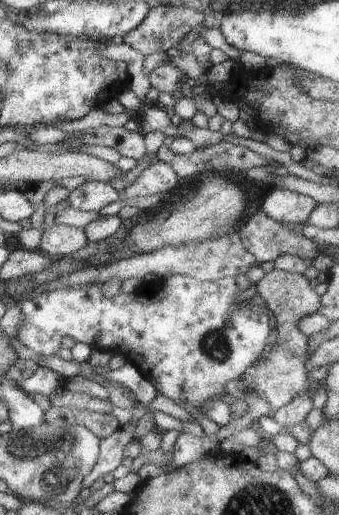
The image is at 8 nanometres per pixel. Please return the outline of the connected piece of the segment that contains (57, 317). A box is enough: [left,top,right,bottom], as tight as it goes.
[17,275,271,426]

